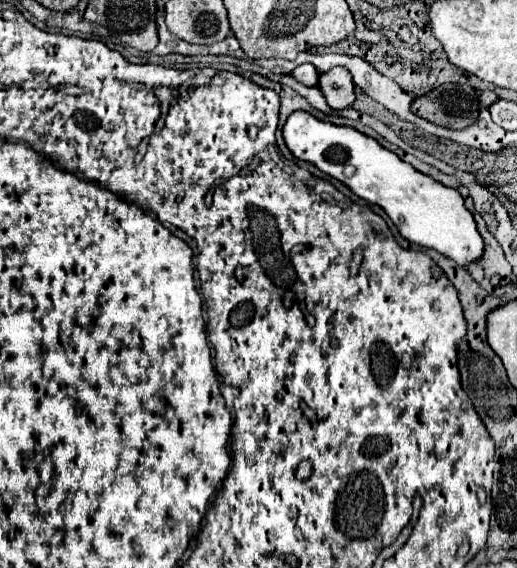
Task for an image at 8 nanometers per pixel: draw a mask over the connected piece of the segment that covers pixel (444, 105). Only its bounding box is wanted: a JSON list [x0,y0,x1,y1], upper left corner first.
[411,84,479,130]

